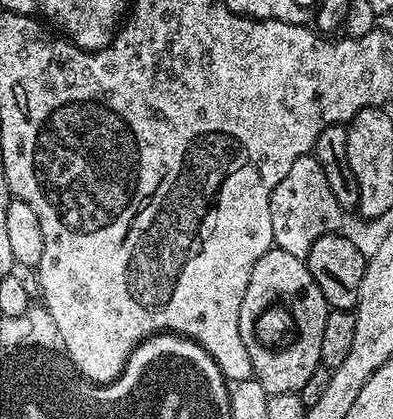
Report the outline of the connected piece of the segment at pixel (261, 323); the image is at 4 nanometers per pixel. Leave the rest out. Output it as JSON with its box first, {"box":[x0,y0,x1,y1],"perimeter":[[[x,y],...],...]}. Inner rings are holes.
{"box":[239,248,328,396],"perimeter":[[[273,248],[265,252],[265,256],[257,260],[257,264],[253,264],[253,276],[249,276],[249,288],[245,288],[245,296],[241,300],[239,331],[241,340],[245,340],[245,348],[249,351],[252,375],[269,396],[301,392],[320,369],[321,332],[325,330],[328,313],[325,296],[321,296],[321,288],[317,288],[304,259]]]}

